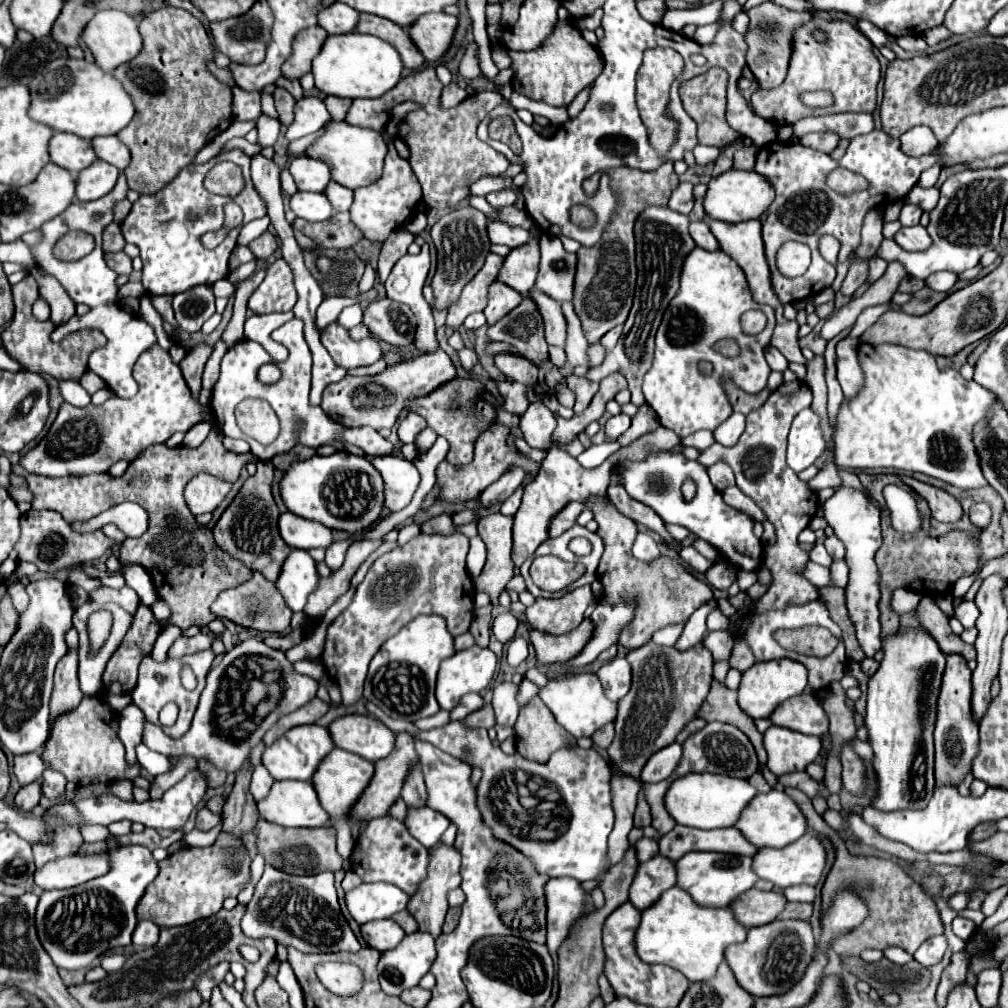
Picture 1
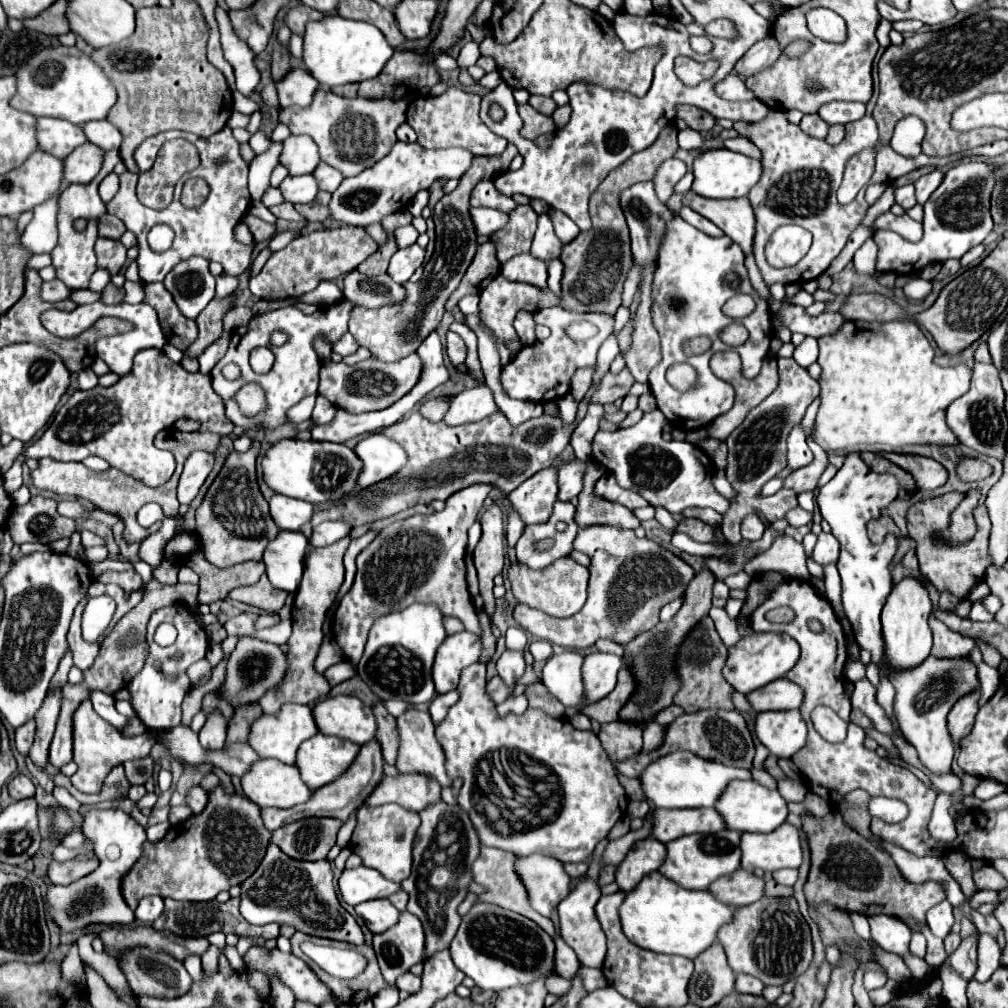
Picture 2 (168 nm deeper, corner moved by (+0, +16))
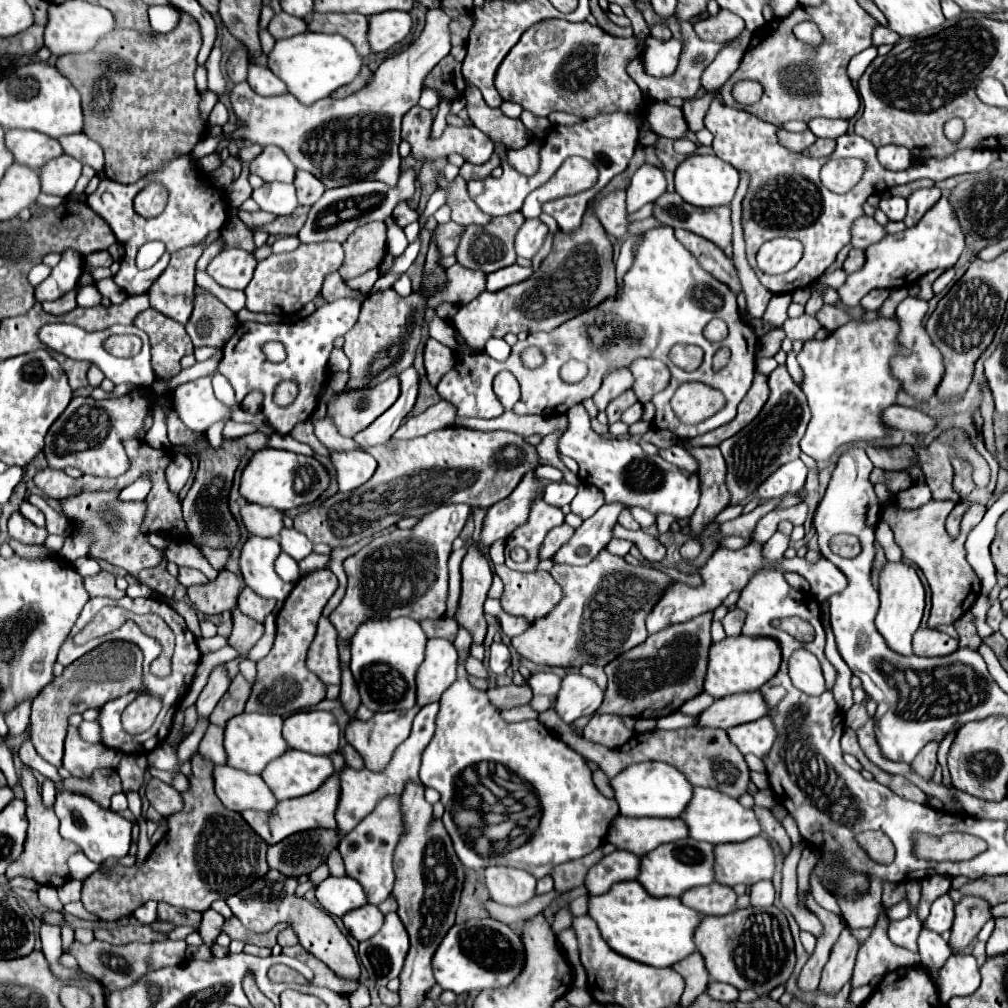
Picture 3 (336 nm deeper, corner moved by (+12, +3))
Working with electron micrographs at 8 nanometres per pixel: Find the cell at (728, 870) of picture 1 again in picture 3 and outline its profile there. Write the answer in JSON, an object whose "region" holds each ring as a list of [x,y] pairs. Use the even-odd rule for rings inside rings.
{"region":[[[691,837],[679,839],[675,843],[663,843],[641,857],[637,881],[651,897],[681,897],[687,889],[709,885],[713,883],[713,845],[695,841]]]}

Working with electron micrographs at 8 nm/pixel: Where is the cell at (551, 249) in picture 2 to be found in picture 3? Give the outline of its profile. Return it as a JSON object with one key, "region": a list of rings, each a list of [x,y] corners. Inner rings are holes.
{"region":[[[525,219],[515,235],[515,251],[519,257],[531,259],[543,245],[547,235],[547,225],[541,219]]]}

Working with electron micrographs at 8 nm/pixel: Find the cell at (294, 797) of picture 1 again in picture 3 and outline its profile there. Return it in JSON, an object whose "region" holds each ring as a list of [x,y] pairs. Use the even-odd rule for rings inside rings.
{"region":[[[215,765],[213,781],[217,797],[231,811],[271,811],[277,803],[275,795],[271,789],[267,789],[265,781],[259,775],[249,775],[229,765]]]}

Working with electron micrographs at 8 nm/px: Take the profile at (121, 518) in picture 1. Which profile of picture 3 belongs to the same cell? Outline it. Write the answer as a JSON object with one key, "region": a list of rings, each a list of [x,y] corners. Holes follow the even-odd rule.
{"region":[[[23,501],[23,503],[19,505],[19,513],[21,513],[23,517],[31,519],[37,527],[45,527],[45,515],[43,515],[35,505],[31,505],[29,501]]]}

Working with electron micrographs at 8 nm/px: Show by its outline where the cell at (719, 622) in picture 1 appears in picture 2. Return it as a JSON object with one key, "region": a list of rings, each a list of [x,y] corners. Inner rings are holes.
{"region":[[[711,608],[709,616],[715,622],[715,628],[717,628],[723,644],[727,644],[727,648],[733,648],[741,640],[739,632],[737,632],[737,622],[731,620],[723,608]]]}

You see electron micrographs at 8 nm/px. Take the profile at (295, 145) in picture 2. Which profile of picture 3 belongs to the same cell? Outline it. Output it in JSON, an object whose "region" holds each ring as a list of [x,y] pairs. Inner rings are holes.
{"region":[[[263,147],[263,151],[249,163],[249,171],[259,175],[263,181],[293,183],[295,165],[287,161],[287,155],[279,147]]]}

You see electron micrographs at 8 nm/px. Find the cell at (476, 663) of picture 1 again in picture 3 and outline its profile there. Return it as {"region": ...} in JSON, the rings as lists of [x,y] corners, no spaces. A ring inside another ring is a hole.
{"region":[[[429,639],[425,661],[417,671],[417,705],[425,707],[439,701],[457,677],[457,651],[447,639]]]}

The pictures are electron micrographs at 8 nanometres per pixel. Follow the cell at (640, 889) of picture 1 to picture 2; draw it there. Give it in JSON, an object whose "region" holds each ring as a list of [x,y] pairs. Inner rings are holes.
{"region":[[[653,838],[635,842],[625,860],[617,866],[615,882],[619,884],[621,890],[631,892],[633,888],[637,888],[639,880],[643,880],[649,872],[659,870],[665,858],[667,858],[667,848],[663,842]]]}

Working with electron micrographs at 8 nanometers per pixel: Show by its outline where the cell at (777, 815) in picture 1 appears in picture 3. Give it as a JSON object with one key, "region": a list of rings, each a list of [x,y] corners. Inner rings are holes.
{"region":[[[693,787],[691,803],[681,813],[681,819],[685,821],[689,835],[697,841],[707,841],[713,845],[719,843],[733,843],[733,841],[747,841],[755,835],[761,835],[759,821],[751,809],[745,809],[739,801],[723,795],[721,791],[707,789],[707,787]]]}

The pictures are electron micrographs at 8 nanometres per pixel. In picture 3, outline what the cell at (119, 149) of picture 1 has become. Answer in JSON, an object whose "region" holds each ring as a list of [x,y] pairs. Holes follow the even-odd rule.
{"region":[[[85,133],[59,137],[59,143],[67,155],[75,157],[83,165],[93,167],[97,171],[97,175],[101,175],[101,171],[103,171],[103,149],[99,143],[89,139]]]}

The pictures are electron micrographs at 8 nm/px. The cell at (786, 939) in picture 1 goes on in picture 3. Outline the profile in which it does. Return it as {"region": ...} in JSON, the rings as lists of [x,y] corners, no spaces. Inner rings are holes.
{"region":[[[773,905],[767,909],[735,909],[721,917],[703,917],[701,925],[695,929],[695,947],[703,955],[711,979],[737,989],[753,989],[757,995],[767,995],[777,985],[783,985],[795,967],[789,923]]]}

